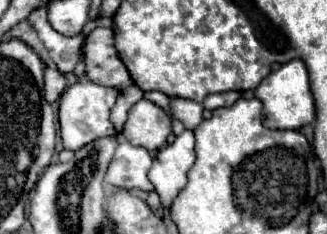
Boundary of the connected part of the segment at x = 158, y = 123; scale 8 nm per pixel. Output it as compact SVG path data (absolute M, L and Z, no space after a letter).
M143 98L129 110L123 136L133 146L141 146L149 152L155 152L165 146L169 134L171 134L171 118L161 106Z

